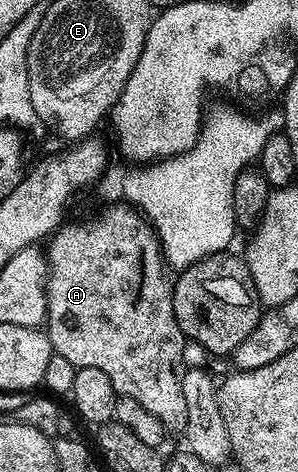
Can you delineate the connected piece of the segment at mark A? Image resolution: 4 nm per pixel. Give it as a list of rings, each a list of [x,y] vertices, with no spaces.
[[[120,204],[107,206],[98,217],[89,217],[86,221],[73,221],[70,225],[62,224],[57,232],[48,238],[49,249],[47,248],[47,276],[45,279],[46,307],[43,325],[48,332],[54,353],[63,355],[63,359],[68,359],[77,368],[95,367],[96,370],[102,370],[107,378],[111,379],[111,383],[120,396],[135,399],[135,403],[147,407],[147,411],[151,411],[151,415],[159,415],[159,423],[163,423],[166,430],[181,431],[184,430],[187,423],[187,399],[183,399],[183,387],[181,386],[181,374],[187,365],[185,362],[187,338],[175,319],[173,281],[165,274],[167,262],[165,256],[161,254],[161,241],[157,237],[157,232],[132,204]]]

